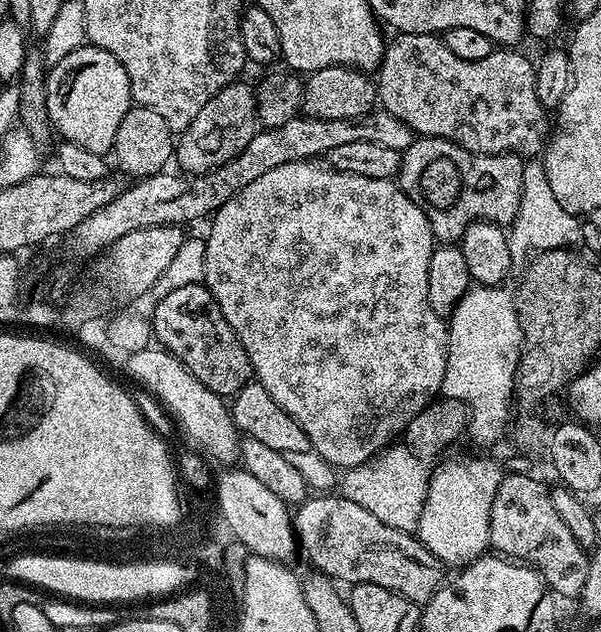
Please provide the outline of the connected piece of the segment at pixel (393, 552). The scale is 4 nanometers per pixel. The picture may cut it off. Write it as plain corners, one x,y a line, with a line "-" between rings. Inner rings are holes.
311,495
293,513
293,528
297,534
298,544
307,552
318,572
327,574
336,582
360,585
361,583
377,583
377,587
385,587
397,595
416,603
425,603
444,584
445,566
438,561
429,550
419,542
418,536
397,531
389,527
389,523
381,523
377,515
365,511
365,507
357,507
349,498
336,495

